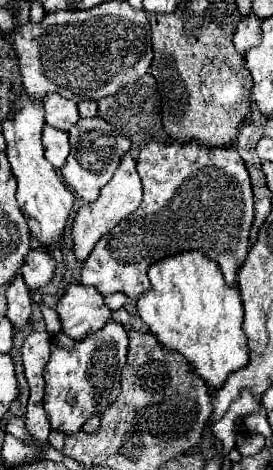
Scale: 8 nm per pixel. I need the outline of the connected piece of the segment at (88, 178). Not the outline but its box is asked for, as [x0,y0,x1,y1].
[62,117,130,201]

